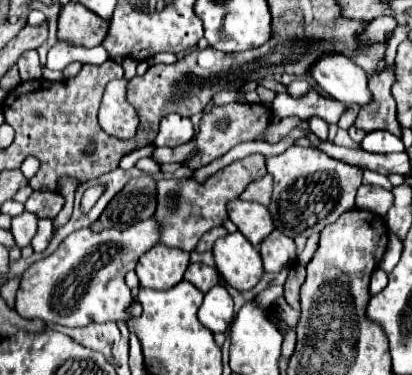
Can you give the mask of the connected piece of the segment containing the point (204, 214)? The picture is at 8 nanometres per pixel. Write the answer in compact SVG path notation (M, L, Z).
M252 154L248 158L242 158L238 162L232 162L212 178L208 178L204 184L194 182L194 178L184 178L184 180L158 180L158 208L154 218L160 220L162 224L162 238L160 242L166 246L176 246L184 252L192 252L208 230L220 226L228 214L226 214L226 204L228 200L238 198L244 188L266 176L266 158L262 154Z

